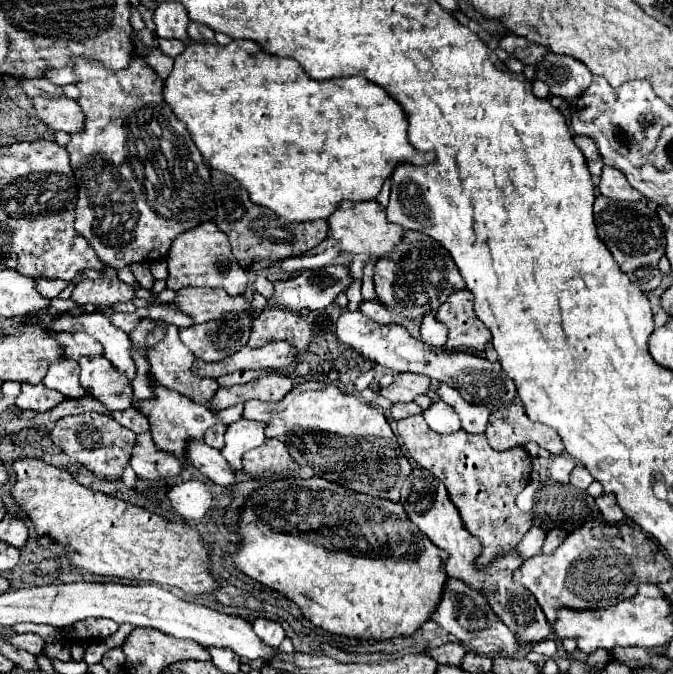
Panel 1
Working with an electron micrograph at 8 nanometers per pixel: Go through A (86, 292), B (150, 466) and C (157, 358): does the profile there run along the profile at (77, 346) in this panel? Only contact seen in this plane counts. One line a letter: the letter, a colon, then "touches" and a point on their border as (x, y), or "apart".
A: apart
B: apart
C: apart

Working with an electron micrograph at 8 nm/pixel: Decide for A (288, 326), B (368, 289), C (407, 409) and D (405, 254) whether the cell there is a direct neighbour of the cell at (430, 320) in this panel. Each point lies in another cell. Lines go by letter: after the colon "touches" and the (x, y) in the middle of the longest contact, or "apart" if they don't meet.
A: apart
B: apart
C: apart
D: touches (429, 310)

